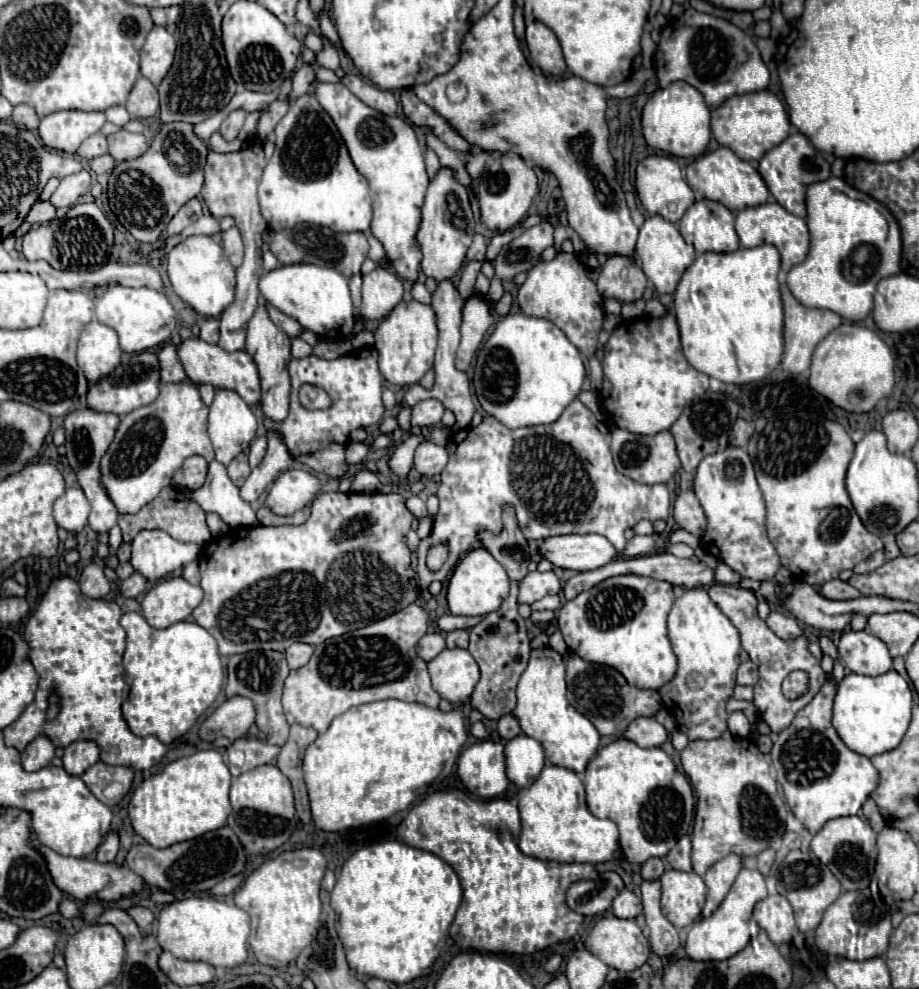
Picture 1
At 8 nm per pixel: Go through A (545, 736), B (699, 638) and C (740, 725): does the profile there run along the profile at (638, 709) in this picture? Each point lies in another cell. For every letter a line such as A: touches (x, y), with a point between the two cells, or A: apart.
A: touches (572, 705)
B: touches (660, 697)
C: apart

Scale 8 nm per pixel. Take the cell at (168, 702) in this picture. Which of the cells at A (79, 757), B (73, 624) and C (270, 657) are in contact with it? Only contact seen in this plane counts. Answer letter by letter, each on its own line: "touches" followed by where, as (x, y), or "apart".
A: apart
B: touches (129, 690)
C: touches (225, 677)

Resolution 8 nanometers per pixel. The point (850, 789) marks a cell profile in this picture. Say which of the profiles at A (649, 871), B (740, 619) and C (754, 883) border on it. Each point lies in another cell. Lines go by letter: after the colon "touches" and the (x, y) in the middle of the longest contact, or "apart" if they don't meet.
A: apart
B: touches (802, 708)
C: apart

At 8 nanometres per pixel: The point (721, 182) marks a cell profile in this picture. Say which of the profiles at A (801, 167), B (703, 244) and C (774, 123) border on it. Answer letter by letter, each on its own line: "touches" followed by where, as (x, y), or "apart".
A: touches (764, 181)
B: touches (719, 202)
C: touches (736, 154)

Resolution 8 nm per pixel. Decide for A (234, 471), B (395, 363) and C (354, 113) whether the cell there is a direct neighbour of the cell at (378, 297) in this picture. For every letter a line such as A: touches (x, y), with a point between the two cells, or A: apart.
A: apart
B: touches (392, 308)
C: touches (397, 274)

